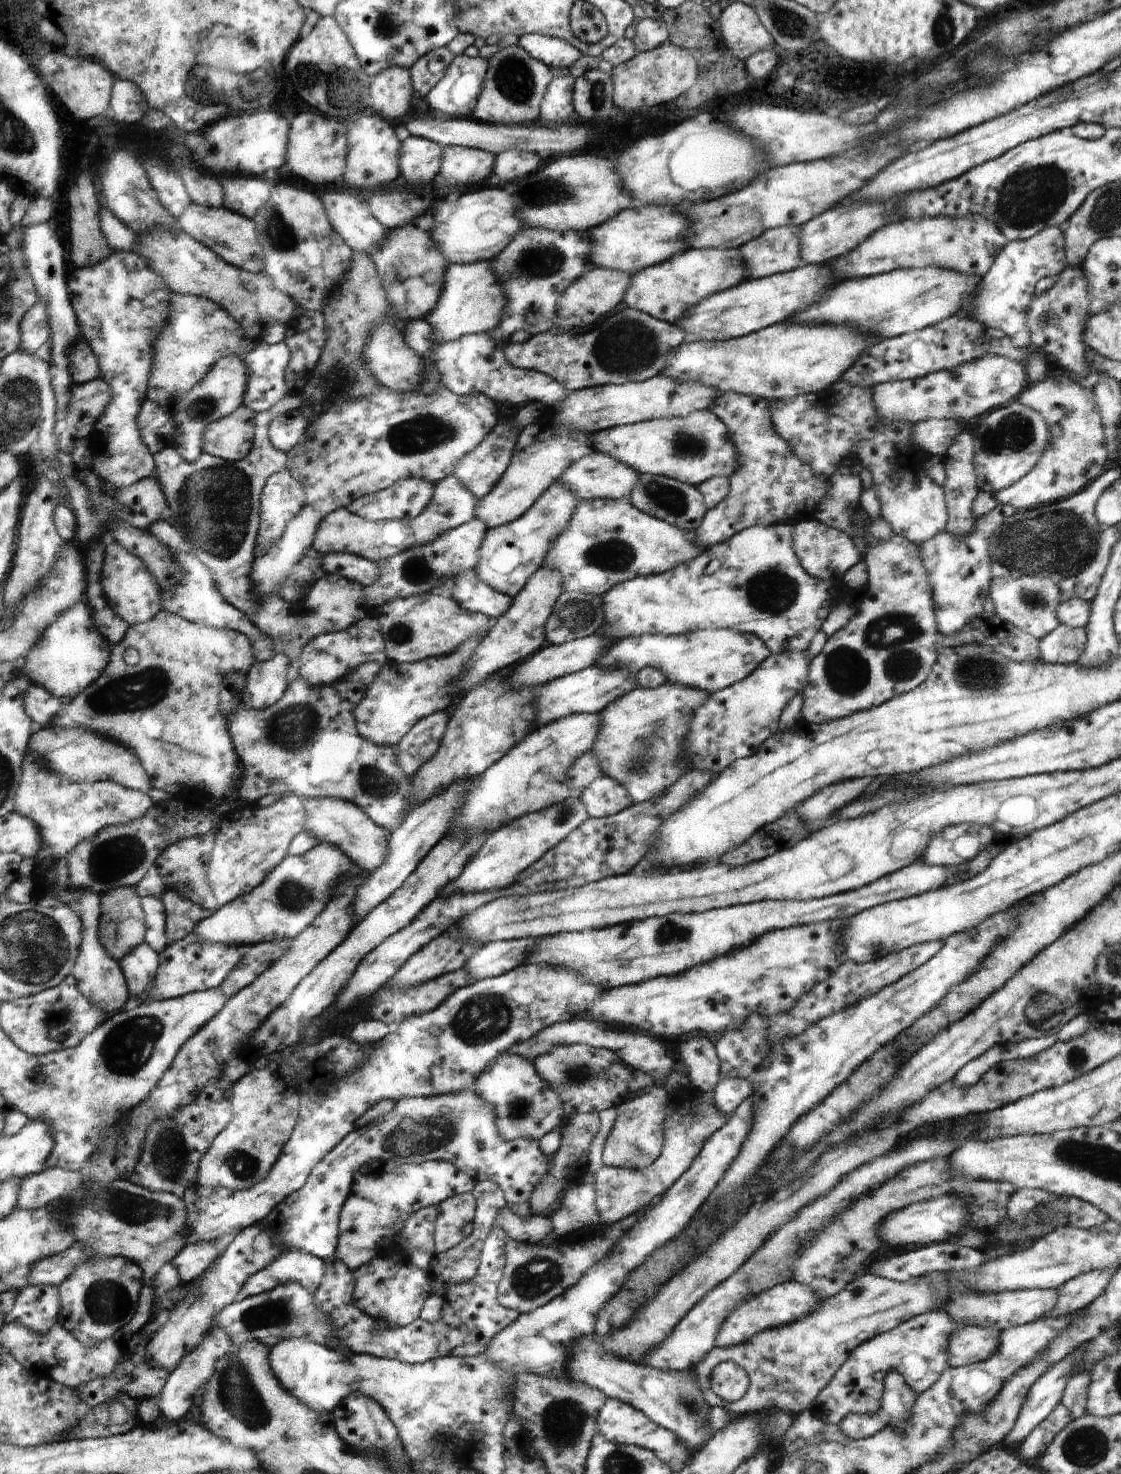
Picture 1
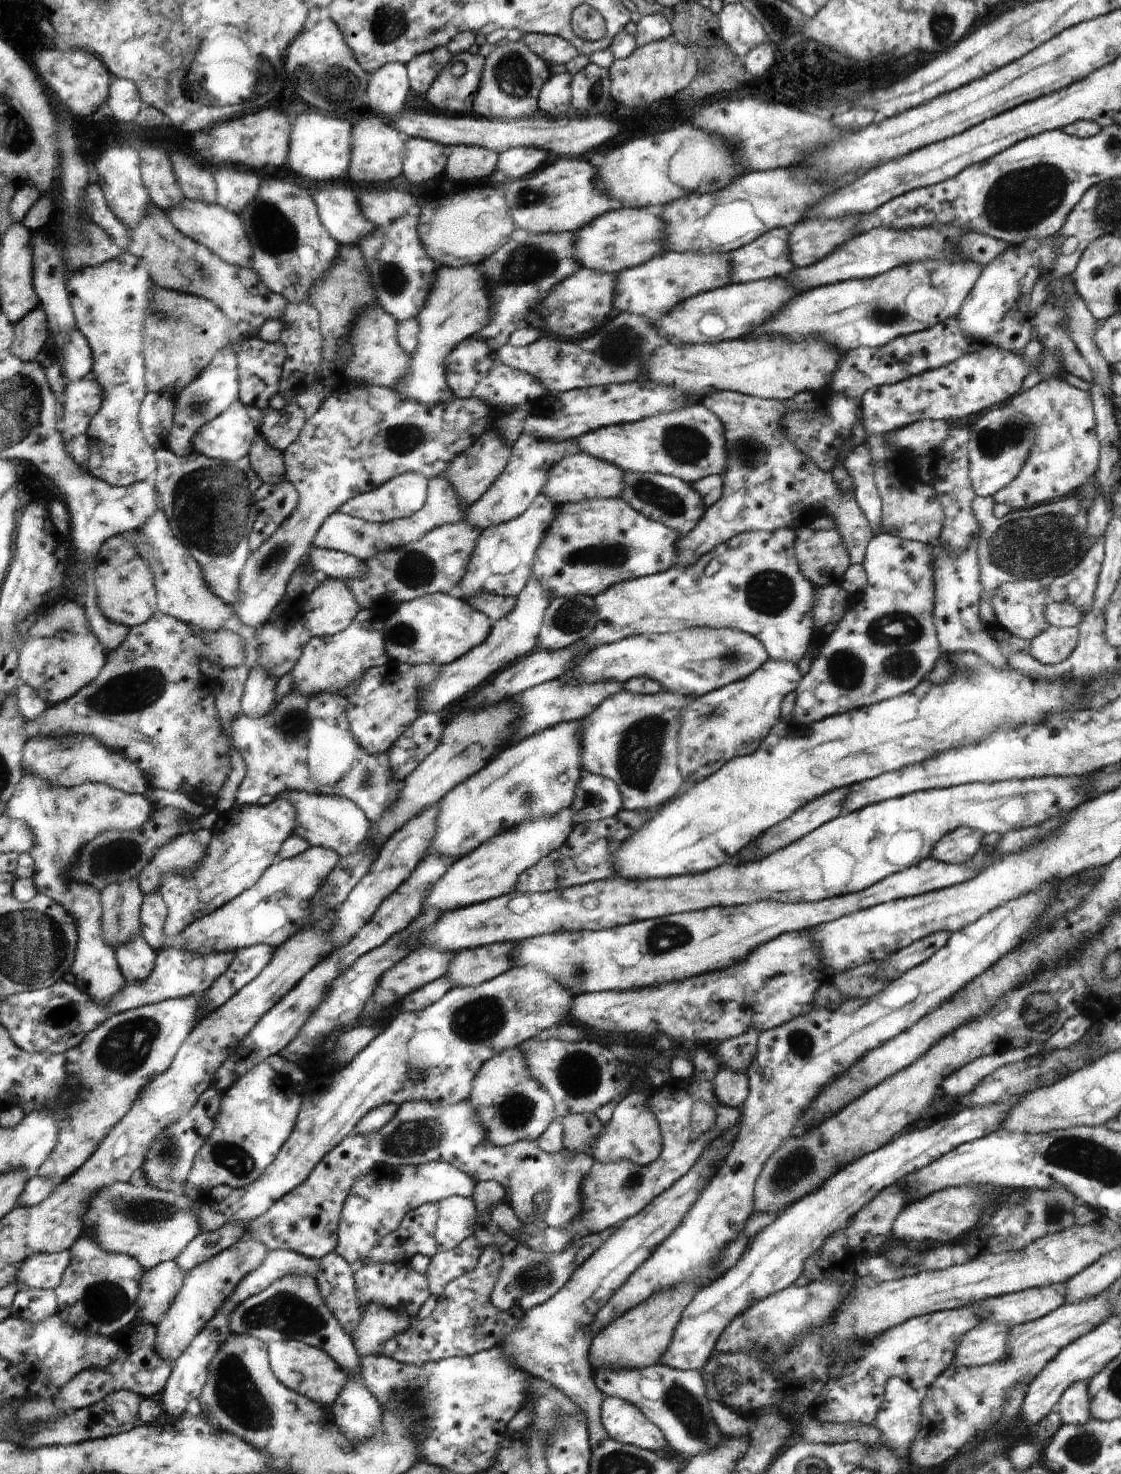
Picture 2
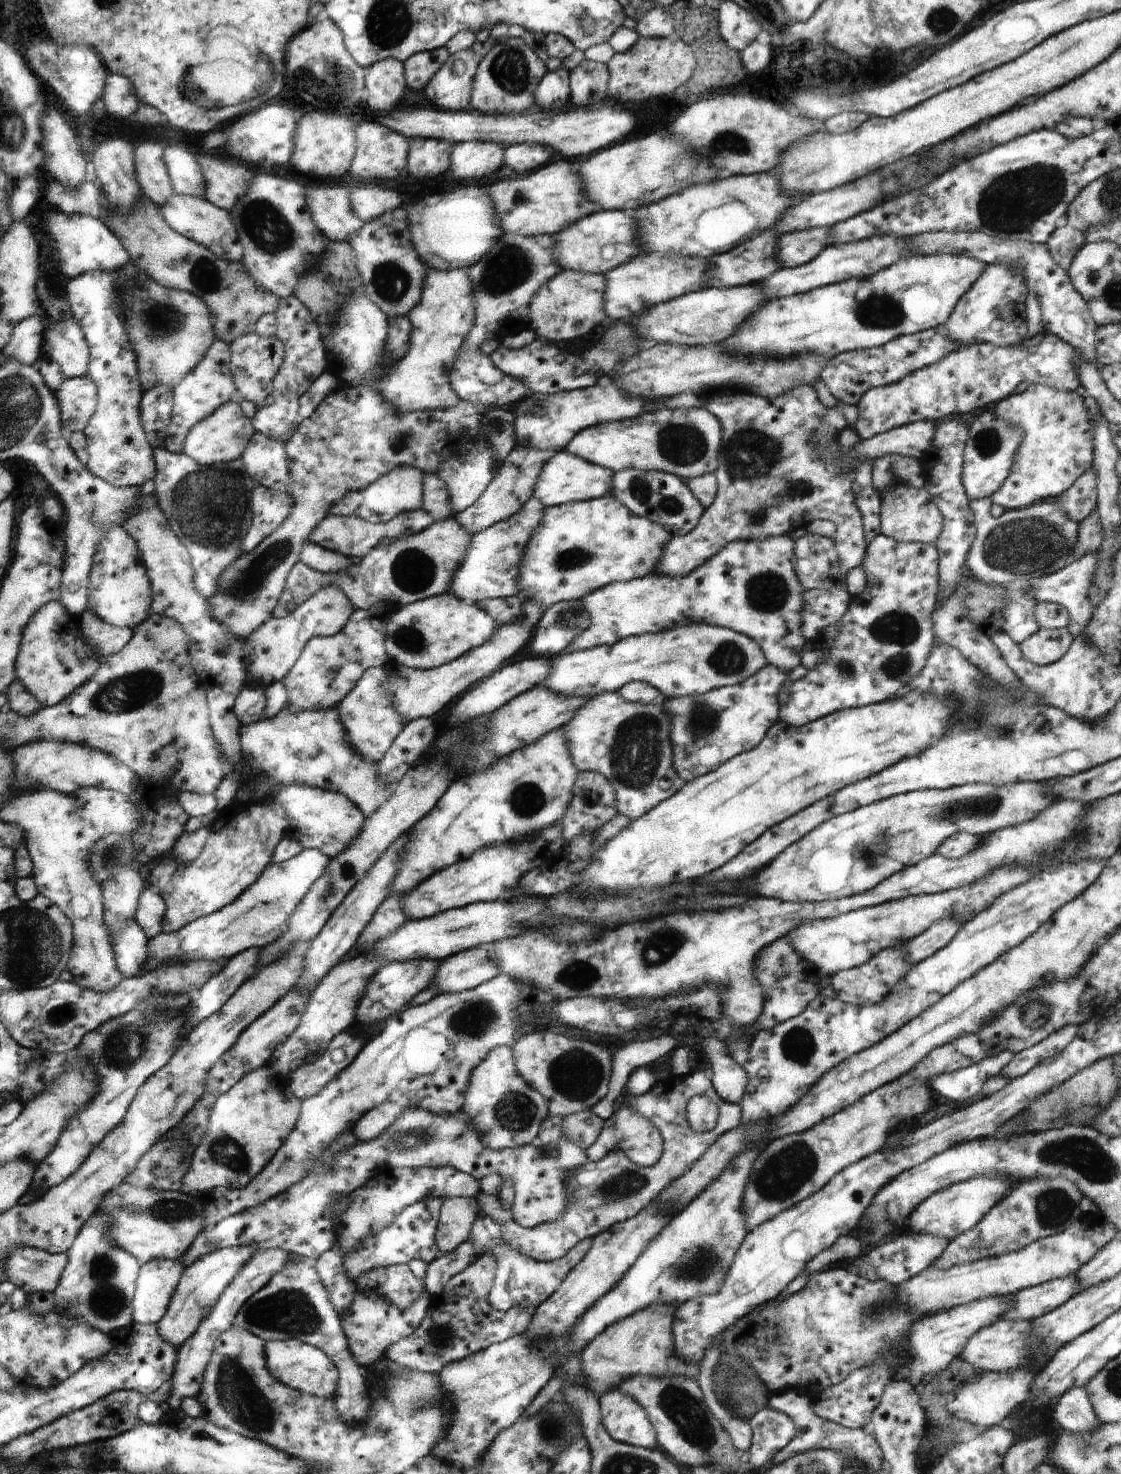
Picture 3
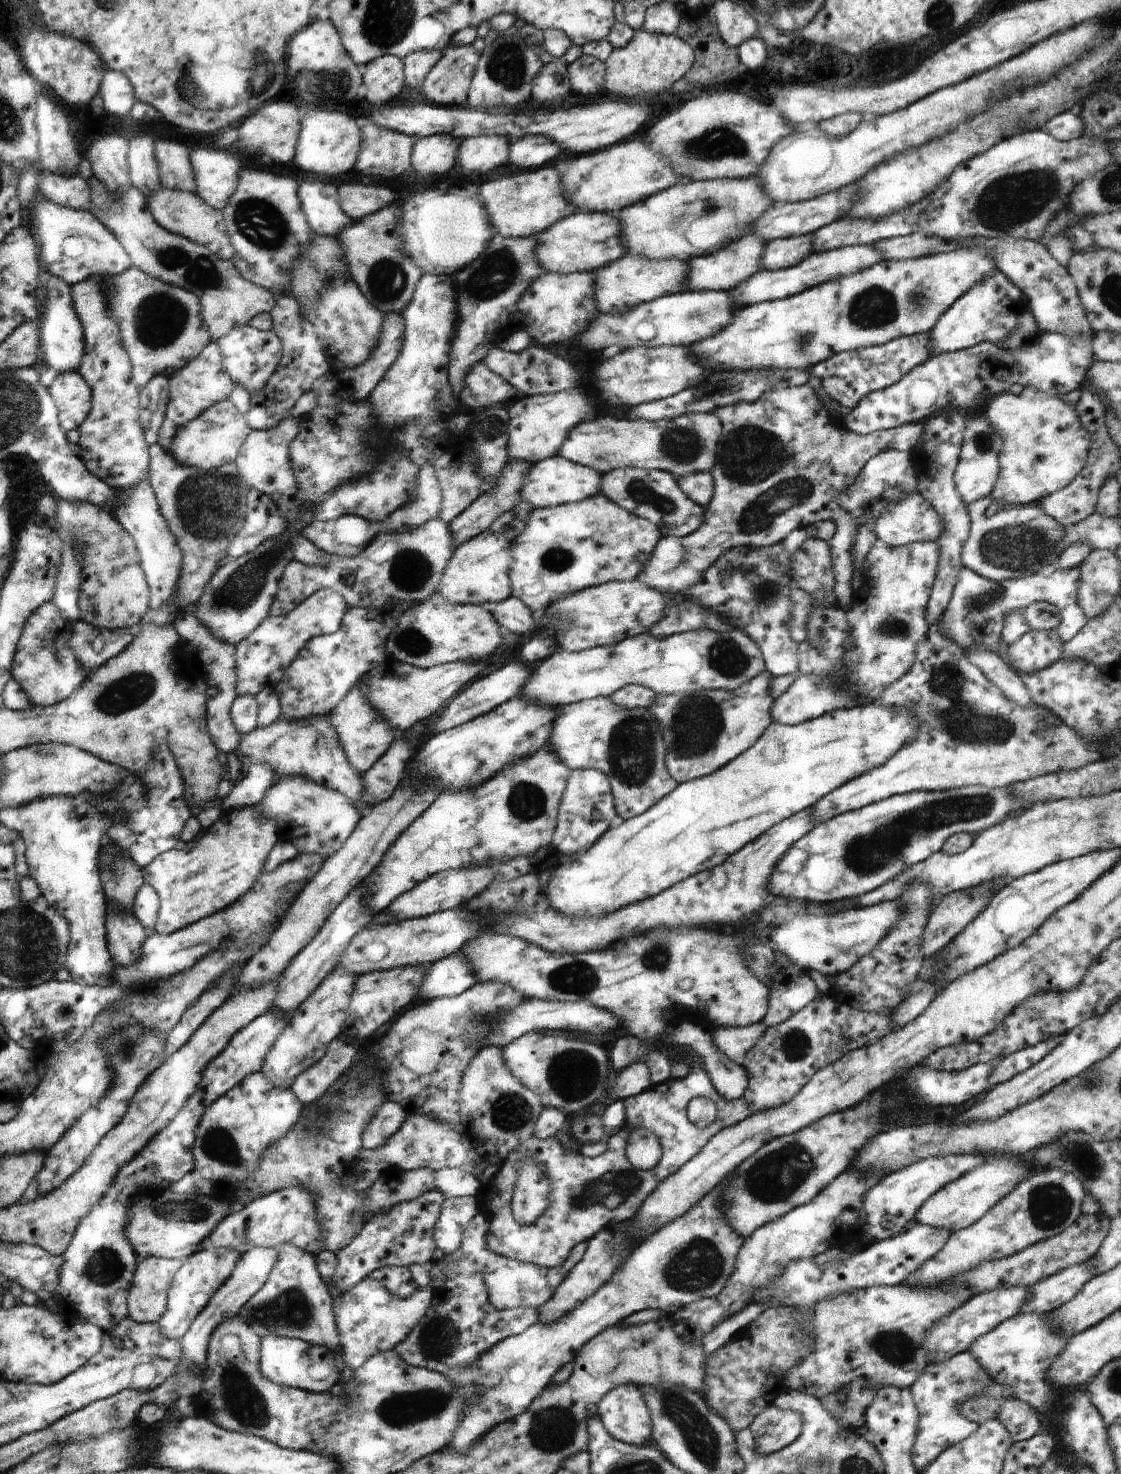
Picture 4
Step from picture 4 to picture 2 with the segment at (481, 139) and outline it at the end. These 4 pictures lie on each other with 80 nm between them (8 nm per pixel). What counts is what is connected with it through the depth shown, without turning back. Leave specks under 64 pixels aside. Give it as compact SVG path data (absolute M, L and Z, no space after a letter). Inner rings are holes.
M462 144L450 146L449 157L445 175L453 182L471 181L473 185L488 178L496 170L500 158L494 150Z

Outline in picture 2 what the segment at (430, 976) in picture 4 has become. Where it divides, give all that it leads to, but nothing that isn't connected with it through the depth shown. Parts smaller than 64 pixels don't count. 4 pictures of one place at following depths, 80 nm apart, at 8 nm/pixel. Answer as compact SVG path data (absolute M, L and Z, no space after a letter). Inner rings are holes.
M494 943L460 951L447 975L456 987L480 986L514 967L511 946Z

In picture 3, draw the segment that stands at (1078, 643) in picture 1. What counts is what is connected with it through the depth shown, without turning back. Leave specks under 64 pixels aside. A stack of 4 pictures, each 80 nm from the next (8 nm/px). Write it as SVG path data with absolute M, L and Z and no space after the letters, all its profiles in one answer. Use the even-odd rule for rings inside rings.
M1068 627L1042 629L1019 644L1021 653L1034 664L1047 665L1060 660L1070 648L1074 637Z

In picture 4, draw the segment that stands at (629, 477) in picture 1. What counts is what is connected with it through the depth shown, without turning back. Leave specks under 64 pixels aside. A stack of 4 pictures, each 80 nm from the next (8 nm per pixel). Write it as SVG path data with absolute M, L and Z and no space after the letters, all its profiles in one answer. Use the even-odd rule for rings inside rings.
M558 454L534 464L523 484L523 500L534 508L557 507L586 500L602 492L602 473L595 468L572 462Z

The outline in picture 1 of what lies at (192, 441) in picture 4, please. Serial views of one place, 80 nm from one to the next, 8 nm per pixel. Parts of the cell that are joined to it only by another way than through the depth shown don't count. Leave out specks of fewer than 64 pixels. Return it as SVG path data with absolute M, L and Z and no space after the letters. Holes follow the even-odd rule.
M240 408L240 412L232 412L228 420L220 420L220 424L212 424L206 428L204 442L208 446L204 453L212 456L224 456L224 460L242 460L250 448L254 438L254 412L248 408Z

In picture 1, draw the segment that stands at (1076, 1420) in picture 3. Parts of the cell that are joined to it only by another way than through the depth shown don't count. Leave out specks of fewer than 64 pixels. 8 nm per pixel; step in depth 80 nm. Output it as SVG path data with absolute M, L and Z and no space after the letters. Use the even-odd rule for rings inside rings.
M1074 1372L1065 1385L1060 1403L1070 1414L1071 1419L1080 1418L1086 1414L1086 1402L1091 1382L1090 1372Z

